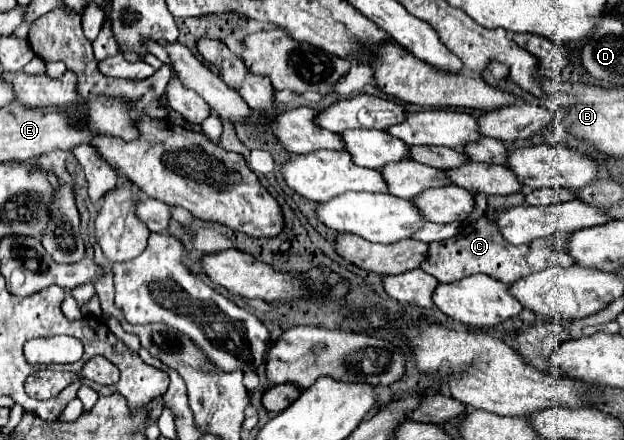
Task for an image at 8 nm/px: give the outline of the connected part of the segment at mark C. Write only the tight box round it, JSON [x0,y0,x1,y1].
[421,217,573,283]

